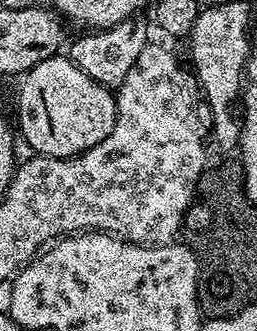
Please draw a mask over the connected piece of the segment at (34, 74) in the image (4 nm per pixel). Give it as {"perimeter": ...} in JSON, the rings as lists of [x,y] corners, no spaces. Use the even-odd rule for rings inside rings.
{"perimeter":[[[57,54],[38,62],[28,72],[23,73],[20,84],[20,101],[16,104],[16,116],[20,119],[18,132],[24,135],[26,143],[37,156],[78,156],[102,142],[114,130],[116,121],[116,98],[109,89],[103,88],[90,74],[82,74],[78,66],[67,55]]]}

